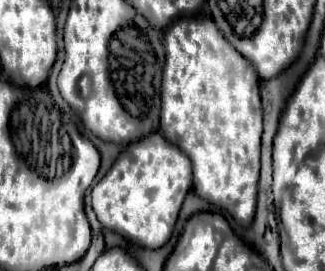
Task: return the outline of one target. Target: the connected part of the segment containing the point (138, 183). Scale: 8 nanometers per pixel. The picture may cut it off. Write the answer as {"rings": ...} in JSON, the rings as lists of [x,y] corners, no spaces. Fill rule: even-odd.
{"rings":[[[153,132],[133,144],[129,144],[111,170],[99,180],[91,192],[91,206],[97,220],[139,244],[141,248],[161,248],[173,232],[179,208],[191,190],[191,160],[167,142],[161,132]]]}

